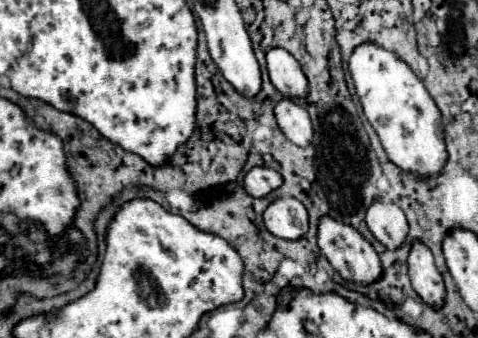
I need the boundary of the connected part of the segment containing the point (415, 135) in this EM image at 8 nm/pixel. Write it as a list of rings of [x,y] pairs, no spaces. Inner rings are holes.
[[[372,42],[360,44],[354,50],[354,54],[350,56],[350,72],[352,72],[352,80],[356,84],[356,92],[362,102],[364,114],[366,114],[368,122],[372,124],[372,128],[376,130],[376,134],[380,136],[380,142],[382,142],[390,162],[408,174],[418,174],[420,178],[438,178],[442,174],[442,168],[448,162],[448,152],[446,152],[446,144],[444,144],[444,128],[442,128],[440,110],[438,110],[436,102],[432,100],[432,96],[428,94],[428,90],[424,88],[422,80],[396,54],[386,52],[384,48],[376,46]]]

